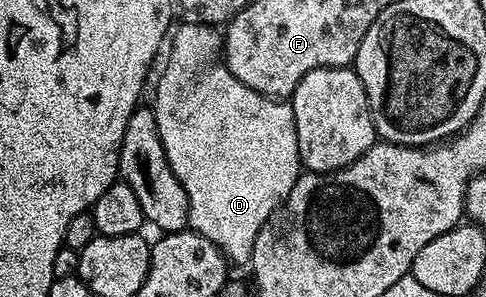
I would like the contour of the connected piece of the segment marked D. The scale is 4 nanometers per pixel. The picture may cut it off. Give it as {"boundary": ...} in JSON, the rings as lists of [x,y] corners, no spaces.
{"boundary":[[[188,22],[176,25],[169,38],[169,49],[166,51],[167,63],[163,66],[163,75],[159,78],[159,83],[155,86],[155,102],[153,109],[157,116],[157,132],[161,132],[161,144],[165,144],[165,156],[168,157],[169,166],[177,180],[181,182],[181,187],[188,196],[188,220],[190,229],[196,230],[205,240],[219,246],[219,251],[227,257],[228,263],[243,262],[250,263],[253,252],[253,240],[257,240],[257,232],[269,220],[269,216],[289,196],[293,184],[298,180],[301,173],[301,163],[299,161],[299,149],[297,148],[297,128],[295,127],[295,117],[290,101],[277,98],[267,98],[264,94],[257,93],[253,88],[241,84],[233,72],[227,70],[226,65],[215,63],[221,54],[221,34],[216,27],[205,24],[189,24]]]}

